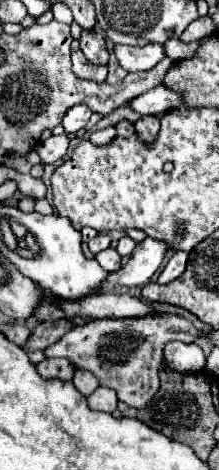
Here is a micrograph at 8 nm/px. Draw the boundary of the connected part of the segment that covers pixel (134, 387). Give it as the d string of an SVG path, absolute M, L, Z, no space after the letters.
M165 313L163 315L149 315L149 317L141 317L141 319L95 319L83 327L73 327L69 333L65 333L65 337L61 337L57 343L47 347L43 353L45 353L45 357L65 357L75 367L91 371L97 377L101 387L109 387L117 393L119 401L123 401L129 407L141 409L153 399L153 395L159 389L157 375L159 375L159 365L161 365L161 361L164 361L165 343L177 339L177 341L190 344L195 341L197 335L199 335L199 331L193 327L193 323L189 323L183 317L165 315Z

